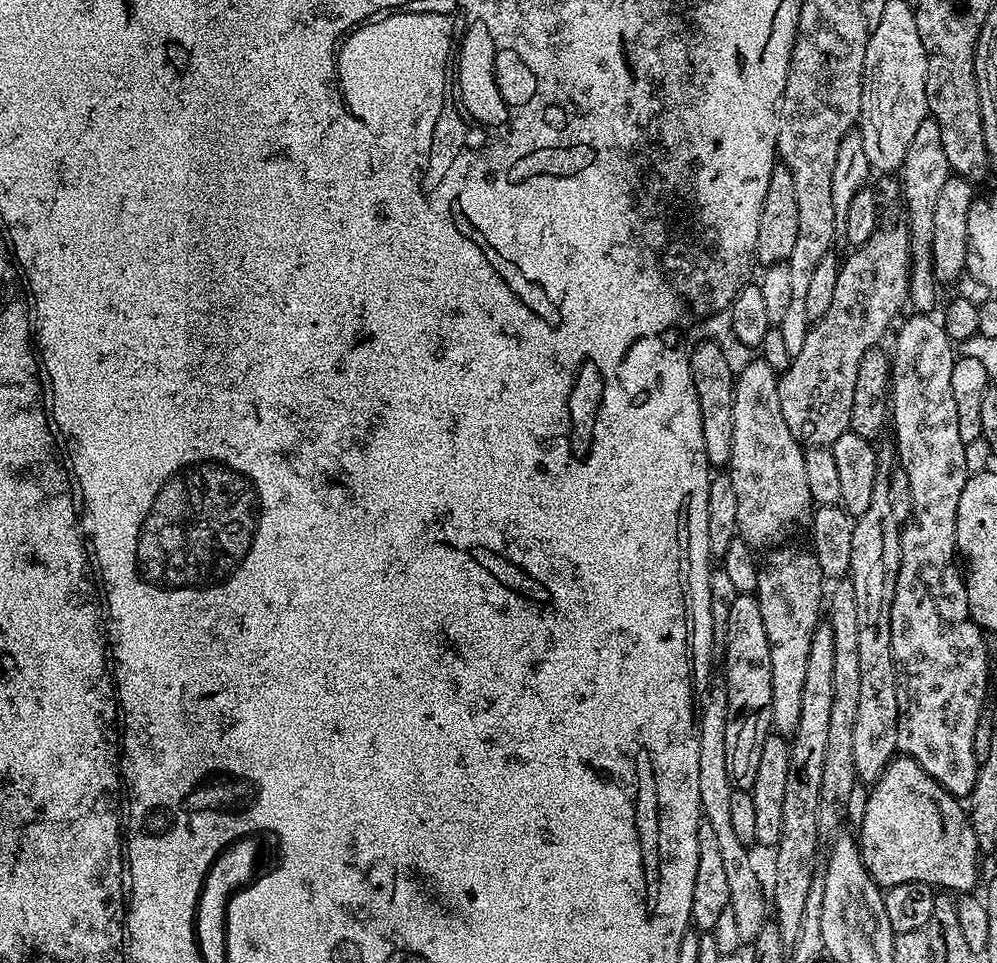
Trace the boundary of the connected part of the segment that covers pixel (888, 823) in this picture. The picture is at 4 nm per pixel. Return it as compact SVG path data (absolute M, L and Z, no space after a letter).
M900 754L892 759L871 785L865 818L858 829L860 853L874 882L884 890L902 882L922 882L952 894L971 893L975 889L972 887L980 880L981 851L965 805L960 804L963 803L948 793L933 776L926 774L914 758Z

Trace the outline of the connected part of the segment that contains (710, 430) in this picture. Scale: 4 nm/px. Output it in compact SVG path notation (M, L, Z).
M712 340L696 344L687 353L694 378L694 390L698 394L698 410L702 418L702 442L706 446L706 458L713 469L723 469L730 462L730 450L734 442L734 390L736 376L728 356Z

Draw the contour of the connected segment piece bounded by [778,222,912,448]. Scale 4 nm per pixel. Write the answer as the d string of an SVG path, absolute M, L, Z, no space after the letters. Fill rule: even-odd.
M881 223L874 234L870 234L870 238L865 244L855 245L851 249L852 253L847 257L843 257L840 265L840 273L838 274L838 282L834 286L834 299L830 302L830 307L826 309L826 314L815 317L814 323L809 327L806 334L806 343L802 346L802 350L798 350L798 354L791 357L791 364L784 372L778 376L778 403L782 406L782 418L786 418L786 426L790 426L790 434L794 434L794 438L800 441L801 445L811 446L813 448L827 448L838 438L842 438L842 434L850 429L850 410L854 407L854 382L858 382L858 366L862 362L862 354L866 354L866 350L877 347L881 343L880 339L889 332L893 327L892 319L900 312L903 304L909 303L910 297L908 287L912 281L912 240L908 237L909 225L904 224L888 224Z

